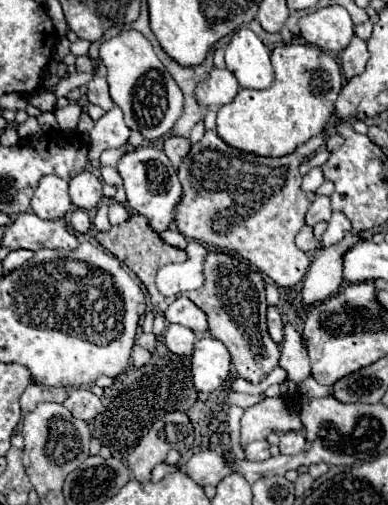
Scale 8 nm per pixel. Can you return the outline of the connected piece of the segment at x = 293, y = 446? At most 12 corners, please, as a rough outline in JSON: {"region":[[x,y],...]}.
{"region":[[301,430],[281,434],[281,454],[299,454],[305,446]]}

